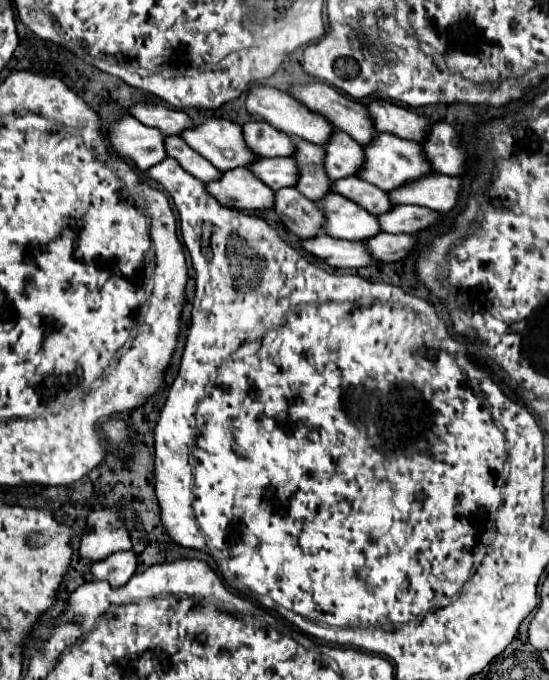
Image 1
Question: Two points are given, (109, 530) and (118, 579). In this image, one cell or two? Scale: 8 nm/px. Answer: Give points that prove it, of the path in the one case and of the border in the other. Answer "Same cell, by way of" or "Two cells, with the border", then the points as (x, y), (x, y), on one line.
Two cells, with the border (89, 564), (105, 560), (105, 558), (108, 558), (109, 556), (111, 556), (111, 554), (114, 554), (115, 552), (132, 550)

